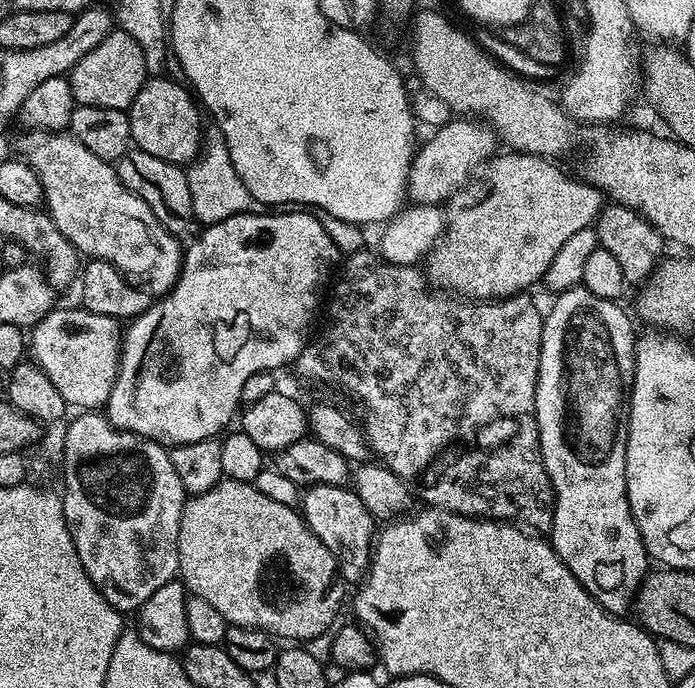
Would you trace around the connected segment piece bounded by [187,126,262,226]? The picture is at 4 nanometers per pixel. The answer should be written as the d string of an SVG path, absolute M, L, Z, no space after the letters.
M212 126L207 129L200 154L192 161L187 173L192 215L197 221L201 220L201 225L217 224L243 212L261 211L261 204L250 194L250 190L246 190L242 178L238 178L238 170L234 170L234 162L230 162L230 150L219 128Z

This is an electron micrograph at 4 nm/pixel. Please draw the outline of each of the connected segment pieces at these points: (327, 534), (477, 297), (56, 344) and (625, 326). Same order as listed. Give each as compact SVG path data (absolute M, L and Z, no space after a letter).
M316 484L307 489L302 496L302 515L308 528L336 555L338 572L348 580L363 581L368 575L368 565L372 563L374 537L378 524L368 513L366 506L356 497L351 487L322 486Z
M509 151L508 156L503 154L497 155L491 161L490 167L487 169L488 177L485 178L484 184L469 183L460 191L453 194L451 200L446 204L446 231L439 244L428 253L426 257L426 279L429 285L439 286L441 289L447 290L451 295L457 298L463 298L473 302L487 302L490 300L503 300L505 296L519 296L529 291L531 284L539 285L544 279L546 270L550 266L550 262L554 262L554 254L558 254L558 250L562 250L564 243L574 234L578 234L578 230L593 227L594 221L600 214L602 207L602 193L600 189L592 187L591 184L583 179L570 180L564 173L559 172L555 168L551 159L543 156L529 156L519 152Z
M76 306L76 308L60 308L48 312L42 319L38 321L30 332L30 356L34 361L36 367L42 369L46 374L46 378L50 378L50 382L54 382L54 386L58 390L58 394L62 394L65 405L76 407L76 410L96 410L101 406L107 405L110 394L112 393L112 387L116 381L116 375L120 369L120 346L122 343L122 324L121 321L110 318L106 314L94 314L90 310L86 310L82 306Z
M586 287L566 290L555 300L556 305L544 316L536 383L540 453L554 497L550 543L570 574L607 612L624 614L633 607L636 592L650 571L650 557L626 494L628 403L632 401L632 383L636 377L638 336L632 333L632 324L619 303L598 298Z

